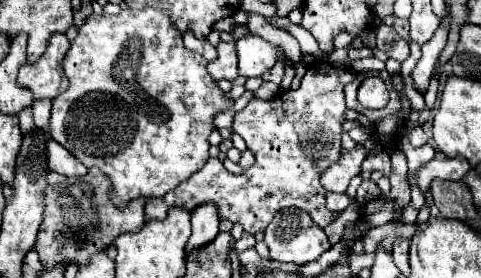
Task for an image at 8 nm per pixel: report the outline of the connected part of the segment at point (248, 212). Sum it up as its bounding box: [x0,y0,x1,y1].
[146,62,356,234]

